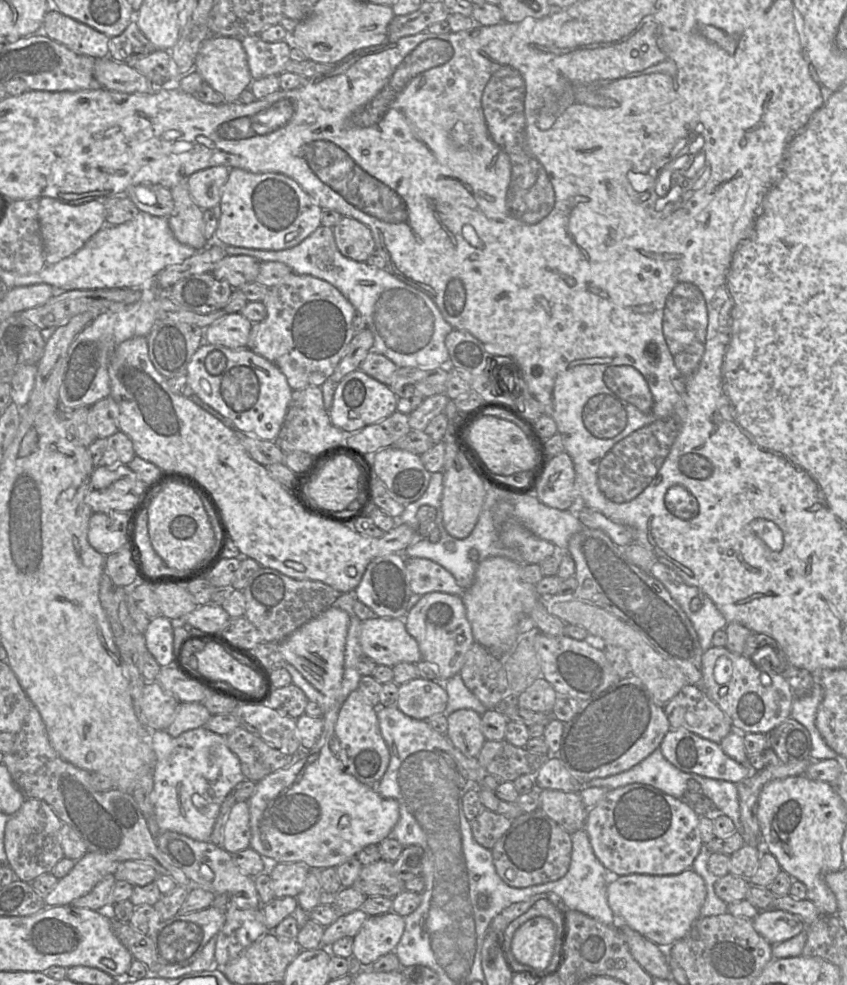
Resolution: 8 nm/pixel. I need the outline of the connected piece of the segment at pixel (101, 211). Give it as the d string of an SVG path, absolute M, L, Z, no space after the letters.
M39 199L38 220L46 264L55 264L74 254L106 224L104 200L94 199L79 205L68 205L57 199Z

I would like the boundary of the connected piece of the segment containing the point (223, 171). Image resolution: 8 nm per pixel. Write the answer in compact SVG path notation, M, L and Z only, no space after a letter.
M224 165L209 167L190 175L185 182L195 203L203 210L220 204L221 192L230 169Z

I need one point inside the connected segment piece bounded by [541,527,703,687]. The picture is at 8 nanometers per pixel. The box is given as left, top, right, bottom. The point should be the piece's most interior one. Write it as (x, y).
(606, 578)

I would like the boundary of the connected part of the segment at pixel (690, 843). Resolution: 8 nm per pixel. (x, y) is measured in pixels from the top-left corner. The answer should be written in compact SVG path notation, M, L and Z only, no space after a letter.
M632 783L609 790L587 813L584 830L589 836L595 856L610 872L629 874L677 875L692 864L703 845L699 831L700 816L684 801L648 784Z

